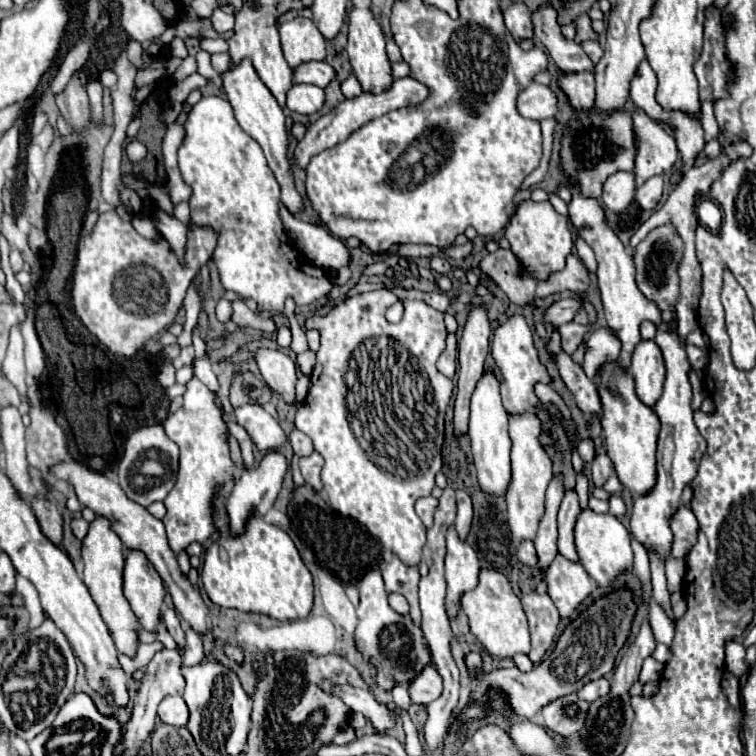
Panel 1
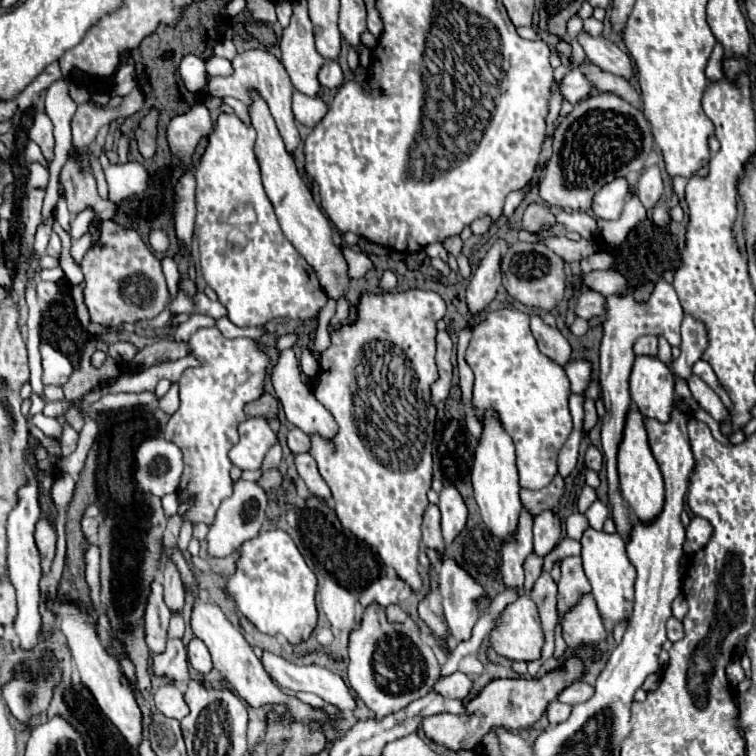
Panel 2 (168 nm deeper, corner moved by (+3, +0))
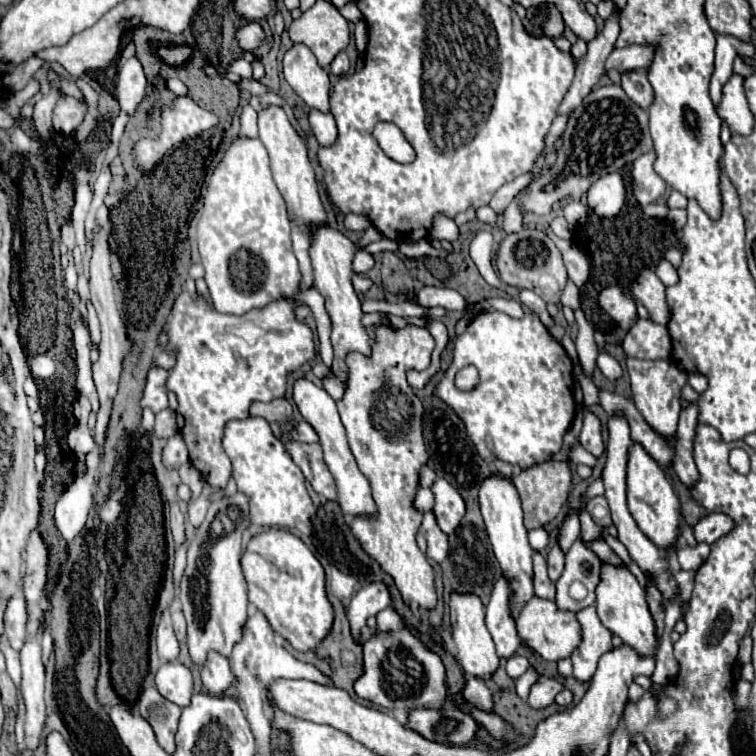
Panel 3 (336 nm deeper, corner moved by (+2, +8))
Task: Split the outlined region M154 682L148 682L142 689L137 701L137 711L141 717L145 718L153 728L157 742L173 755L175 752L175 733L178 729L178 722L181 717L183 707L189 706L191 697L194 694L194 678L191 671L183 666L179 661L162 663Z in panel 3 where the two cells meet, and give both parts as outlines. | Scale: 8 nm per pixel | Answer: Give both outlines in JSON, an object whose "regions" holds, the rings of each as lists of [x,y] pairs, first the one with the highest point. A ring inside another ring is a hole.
{"regions":[[[[179,661],[162,663],[154,680],[156,690],[168,701],[182,709],[189,706],[194,694],[194,678],[189,668]]],[[[148,682],[142,689],[136,705],[138,713],[153,728],[157,742],[173,755],[175,752],[175,733],[181,717],[182,708],[168,701],[156,690],[153,682]]]]}

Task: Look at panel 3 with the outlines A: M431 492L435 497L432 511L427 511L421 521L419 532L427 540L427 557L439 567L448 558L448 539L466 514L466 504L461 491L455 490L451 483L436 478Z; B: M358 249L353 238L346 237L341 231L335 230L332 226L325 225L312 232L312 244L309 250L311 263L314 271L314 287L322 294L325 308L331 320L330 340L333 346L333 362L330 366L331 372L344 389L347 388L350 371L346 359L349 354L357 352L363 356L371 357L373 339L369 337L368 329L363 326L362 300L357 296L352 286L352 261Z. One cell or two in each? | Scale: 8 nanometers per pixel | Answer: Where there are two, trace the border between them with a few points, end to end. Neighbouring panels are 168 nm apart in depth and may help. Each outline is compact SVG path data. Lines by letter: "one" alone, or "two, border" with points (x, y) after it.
A: two, border (432, 510), (436, 524), (449, 535)
B: one

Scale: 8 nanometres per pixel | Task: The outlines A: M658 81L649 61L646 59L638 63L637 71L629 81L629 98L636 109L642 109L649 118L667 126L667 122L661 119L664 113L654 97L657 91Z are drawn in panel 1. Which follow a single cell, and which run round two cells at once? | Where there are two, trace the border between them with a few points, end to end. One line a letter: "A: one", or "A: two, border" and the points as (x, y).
A: one

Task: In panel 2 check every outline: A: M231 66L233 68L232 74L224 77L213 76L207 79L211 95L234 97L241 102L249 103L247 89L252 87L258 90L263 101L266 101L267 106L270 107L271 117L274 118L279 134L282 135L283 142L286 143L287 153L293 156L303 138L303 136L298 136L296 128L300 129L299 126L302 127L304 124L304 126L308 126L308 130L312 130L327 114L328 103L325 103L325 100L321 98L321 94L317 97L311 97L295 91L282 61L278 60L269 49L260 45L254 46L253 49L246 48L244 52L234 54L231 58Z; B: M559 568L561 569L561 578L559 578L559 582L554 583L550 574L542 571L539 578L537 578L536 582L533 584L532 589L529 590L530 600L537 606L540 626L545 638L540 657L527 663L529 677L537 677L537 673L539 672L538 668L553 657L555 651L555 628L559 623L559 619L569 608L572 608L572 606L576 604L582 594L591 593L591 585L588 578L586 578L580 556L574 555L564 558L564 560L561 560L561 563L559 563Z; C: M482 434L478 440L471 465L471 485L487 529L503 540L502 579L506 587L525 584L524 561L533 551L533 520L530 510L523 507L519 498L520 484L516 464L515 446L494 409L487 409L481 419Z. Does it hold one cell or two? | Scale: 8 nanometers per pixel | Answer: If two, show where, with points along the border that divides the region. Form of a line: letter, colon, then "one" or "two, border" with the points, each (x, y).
A: two, border (295, 91), (290, 98), (290, 109), (298, 126)
B: two, border (557, 583), (556, 606), (560, 617)
C: two, border (523, 507), (518, 515), (513, 534), (503, 540)

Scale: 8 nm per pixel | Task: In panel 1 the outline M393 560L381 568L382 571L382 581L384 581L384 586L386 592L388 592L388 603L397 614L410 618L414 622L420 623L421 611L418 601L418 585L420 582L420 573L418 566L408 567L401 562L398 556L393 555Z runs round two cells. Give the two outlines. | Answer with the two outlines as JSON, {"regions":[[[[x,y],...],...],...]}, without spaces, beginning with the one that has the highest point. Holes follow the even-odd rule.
{"regions":[[[[393,555],[392,557],[393,560],[381,568],[385,590],[388,594],[402,594],[402,597],[405,597],[409,604],[410,618],[414,622],[420,623],[421,611],[418,601],[419,567],[405,566],[398,556]]],[[[392,593],[388,594],[388,603],[397,614],[408,617],[410,615],[410,607],[405,597],[402,594]]]]}

